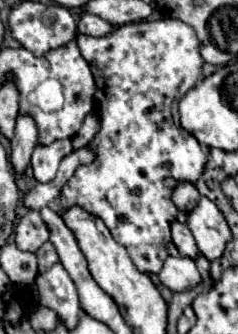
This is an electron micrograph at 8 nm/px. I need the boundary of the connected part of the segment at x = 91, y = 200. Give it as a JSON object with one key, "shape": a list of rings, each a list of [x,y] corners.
{"shape":[[[167,17],[159,21],[121,25],[105,37],[79,33],[77,43],[95,77],[95,103],[101,127],[89,141],[89,149],[95,151],[95,159],[89,165],[79,165],[73,177],[65,183],[61,191],[61,207],[81,205],[89,209],[89,213],[101,217],[115,241],[127,249],[139,271],[159,273],[167,257],[167,243],[171,241],[171,223],[177,221],[177,207],[171,201],[173,191],[165,185],[165,179],[173,177],[195,185],[207,165],[207,155],[203,153],[199,141],[179,125],[177,113],[181,97],[201,79],[205,61],[199,53],[197,33],[183,21]]]}

